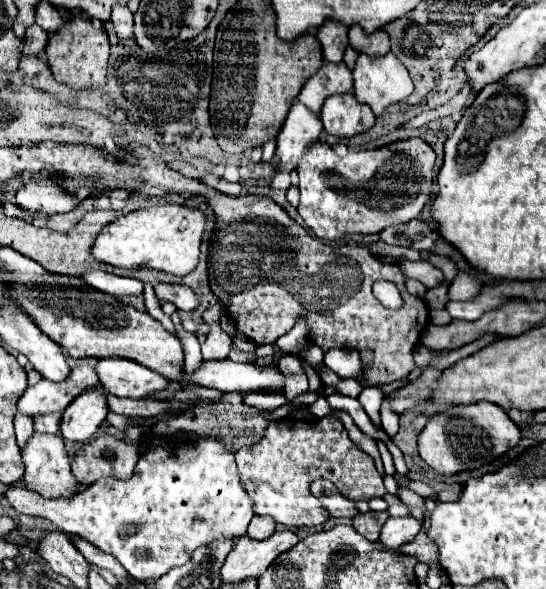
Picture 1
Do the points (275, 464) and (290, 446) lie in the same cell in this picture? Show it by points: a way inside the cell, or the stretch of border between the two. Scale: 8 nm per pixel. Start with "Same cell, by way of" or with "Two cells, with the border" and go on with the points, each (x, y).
Same cell, by way of (280, 458)

